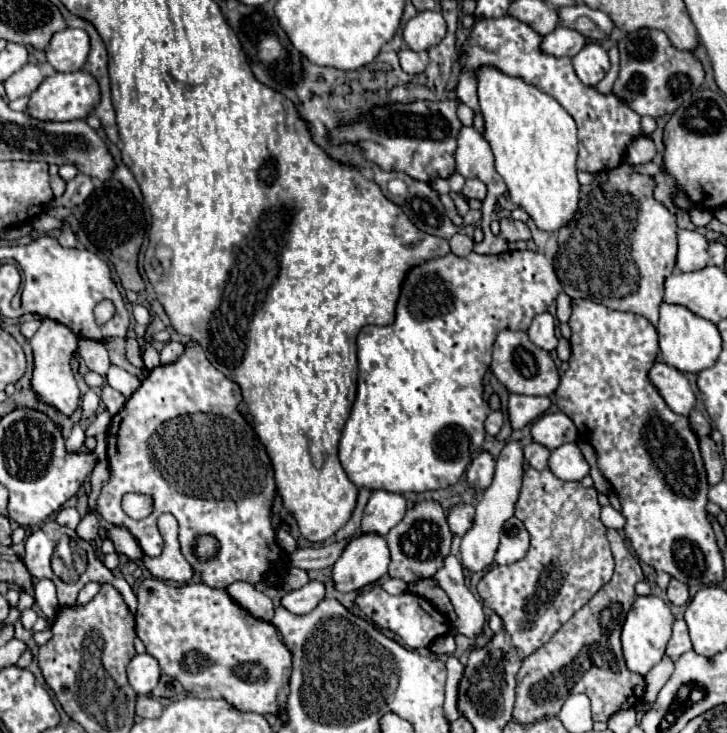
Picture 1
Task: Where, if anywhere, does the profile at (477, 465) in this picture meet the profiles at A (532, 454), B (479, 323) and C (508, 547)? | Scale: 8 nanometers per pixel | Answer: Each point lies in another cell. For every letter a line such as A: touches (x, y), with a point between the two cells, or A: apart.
A: apart
B: touches (471, 461)
C: apart

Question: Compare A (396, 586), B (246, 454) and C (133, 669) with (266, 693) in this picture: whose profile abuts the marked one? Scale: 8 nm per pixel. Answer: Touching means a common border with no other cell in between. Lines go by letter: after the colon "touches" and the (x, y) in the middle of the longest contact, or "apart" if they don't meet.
A: apart
B: touches (213, 587)
C: touches (156, 661)

